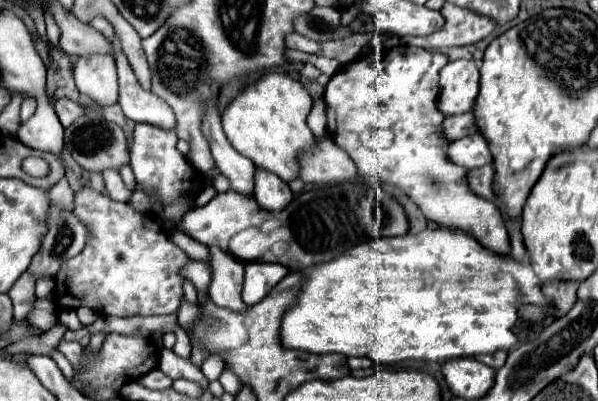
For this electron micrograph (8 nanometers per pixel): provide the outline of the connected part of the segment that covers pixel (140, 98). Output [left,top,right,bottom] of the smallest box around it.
[89,18,175,130]

